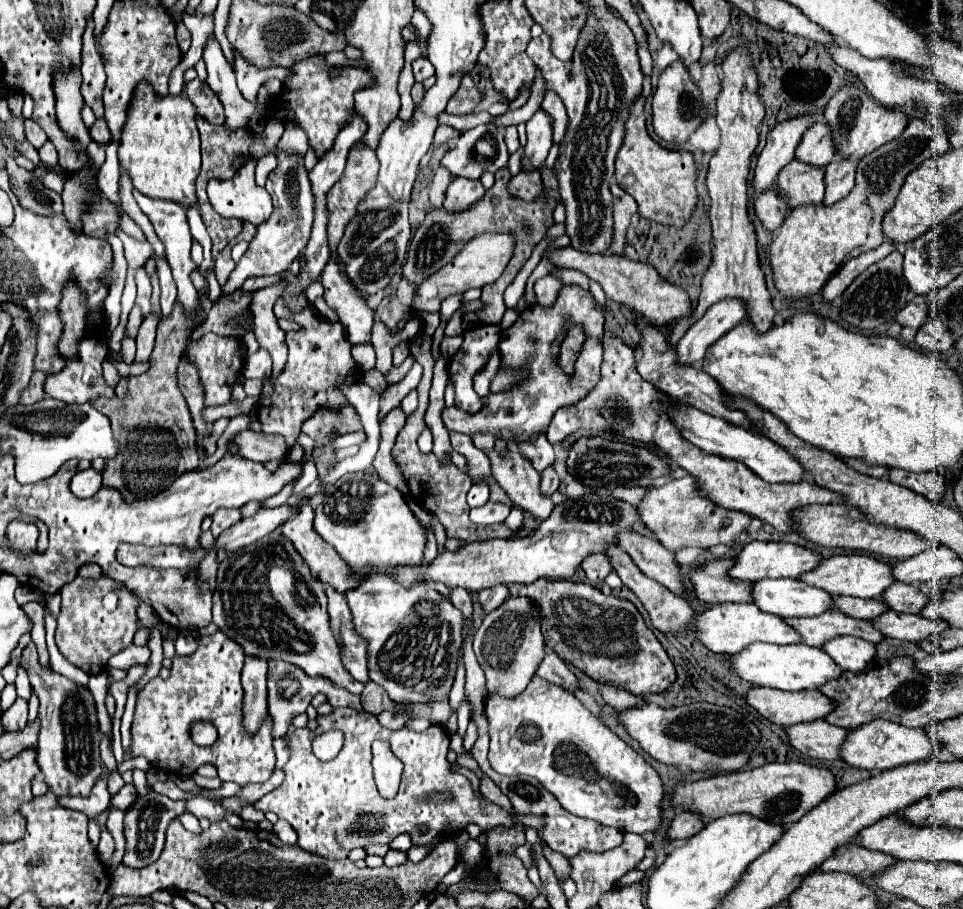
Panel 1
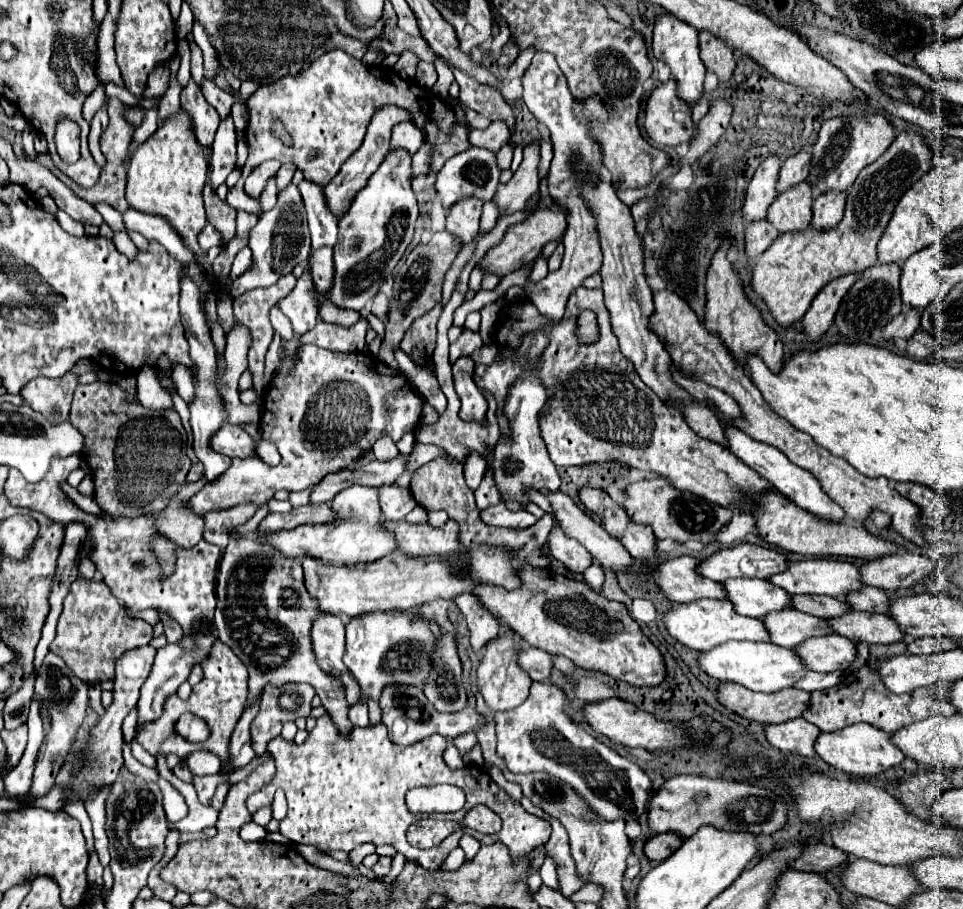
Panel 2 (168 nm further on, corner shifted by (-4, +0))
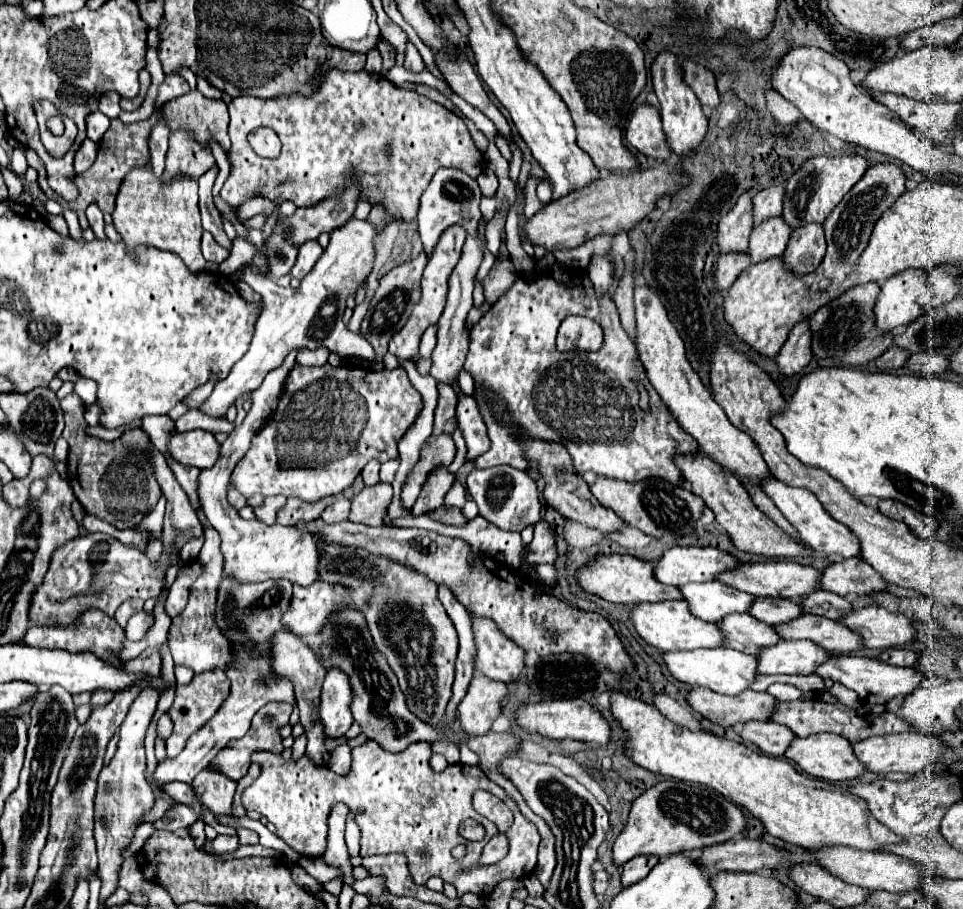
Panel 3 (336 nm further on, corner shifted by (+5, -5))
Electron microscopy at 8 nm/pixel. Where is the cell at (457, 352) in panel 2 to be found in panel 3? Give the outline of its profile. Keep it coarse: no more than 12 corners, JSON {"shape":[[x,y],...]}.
{"shape":[[486,221],[468,235],[450,275],[430,375],[452,383],[464,365],[474,275],[484,259]]}

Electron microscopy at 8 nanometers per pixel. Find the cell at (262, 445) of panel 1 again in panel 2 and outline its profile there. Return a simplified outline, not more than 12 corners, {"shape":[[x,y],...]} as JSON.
{"shape":[[223,424],[209,446],[229,458],[255,454],[253,438],[233,424]]}

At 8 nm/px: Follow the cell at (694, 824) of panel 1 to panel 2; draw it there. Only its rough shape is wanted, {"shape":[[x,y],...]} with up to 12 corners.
{"shape":[[677,834],[645,842],[647,860],[663,862],[681,846]]}

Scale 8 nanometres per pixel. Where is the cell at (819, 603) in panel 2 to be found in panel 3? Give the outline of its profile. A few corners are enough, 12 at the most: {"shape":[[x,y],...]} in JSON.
{"shape":[[758,597],[750,613],[770,625],[790,623],[804,609],[798,601]]}

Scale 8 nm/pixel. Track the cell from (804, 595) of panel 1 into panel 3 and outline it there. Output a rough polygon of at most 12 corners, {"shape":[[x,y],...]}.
{"shape":[[720,581],[688,583],[680,591],[692,613],[710,623],[748,613],[750,593]]}

